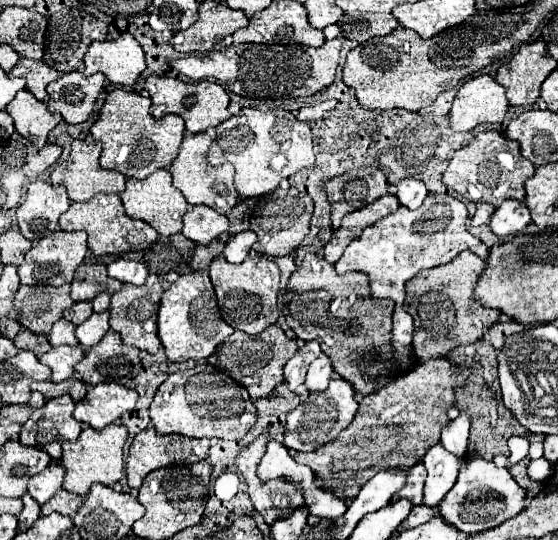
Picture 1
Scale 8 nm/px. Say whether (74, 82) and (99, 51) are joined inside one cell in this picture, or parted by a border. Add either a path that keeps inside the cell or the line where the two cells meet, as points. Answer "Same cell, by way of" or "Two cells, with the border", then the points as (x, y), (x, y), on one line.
Two cells, with the border (83, 73), (88, 76), (93, 76), (97, 73), (102, 73), (104, 74), (104, 76), (106, 76), (107, 80)

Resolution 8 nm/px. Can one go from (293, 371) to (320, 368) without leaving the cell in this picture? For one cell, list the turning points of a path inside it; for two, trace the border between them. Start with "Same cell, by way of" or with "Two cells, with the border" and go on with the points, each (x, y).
Two cells, with the border (304, 384), (308, 366), (322, 353)

